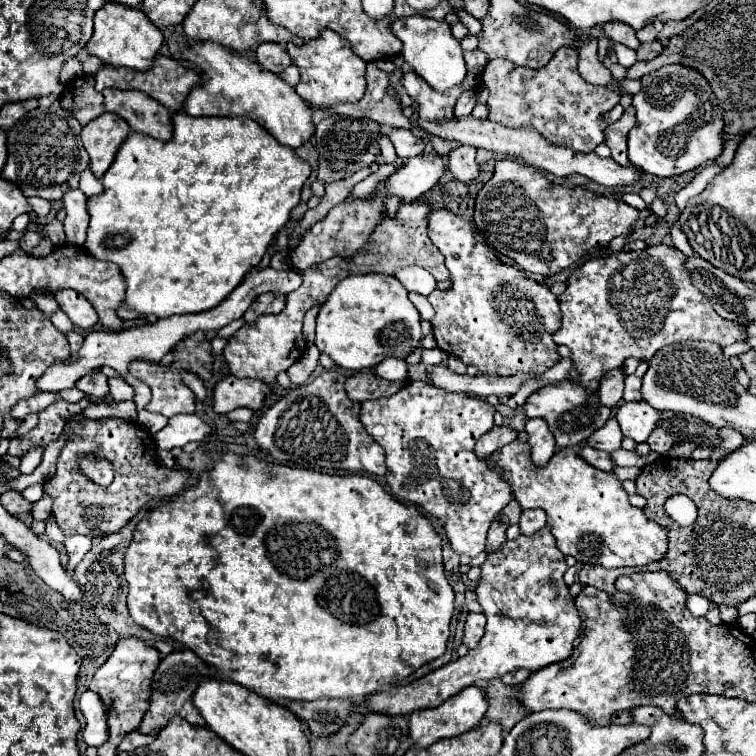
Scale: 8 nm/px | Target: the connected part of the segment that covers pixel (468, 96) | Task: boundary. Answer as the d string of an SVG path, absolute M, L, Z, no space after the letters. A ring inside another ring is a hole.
M466 89L466 91L464 91L464 97L460 97L454 106L456 117L462 117L462 115L472 113L474 105L476 105L476 91L474 91L474 89Z

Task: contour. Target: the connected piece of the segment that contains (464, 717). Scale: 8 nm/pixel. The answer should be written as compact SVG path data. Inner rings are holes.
M470 685L470 687L466 687L464 691L460 691L458 695L450 697L446 703L442 703L442 705L436 707L436 709L424 709L424 711L412 713L412 715L410 715L410 721L408 721L410 739L412 739L412 743L414 743L416 747L426 749L428 745L432 745L432 743L436 743L436 741L440 741L440 739L444 739L444 737L458 737L458 735L462 735L462 733L468 733L470 729L478 727L480 719L482 719L484 713L486 713L486 707L488 707L488 705L486 705L486 695L484 695L478 687Z

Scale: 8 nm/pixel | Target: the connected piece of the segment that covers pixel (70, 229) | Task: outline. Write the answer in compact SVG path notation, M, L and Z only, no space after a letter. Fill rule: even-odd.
M70 189L64 193L64 209L66 209L66 219L64 219L64 231L66 231L66 241L70 245L82 245L86 239L86 229L90 215L86 211L86 195L80 189Z

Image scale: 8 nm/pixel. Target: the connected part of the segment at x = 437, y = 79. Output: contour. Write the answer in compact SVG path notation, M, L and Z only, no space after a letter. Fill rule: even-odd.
M412 15L410 19L394 21L392 31L404 43L404 49L402 49L404 61L412 67L414 73L424 77L434 91L444 93L456 85L462 85L468 69L466 69L466 63L462 57L460 43L452 37L450 25L446 21L434 21L430 17Z

